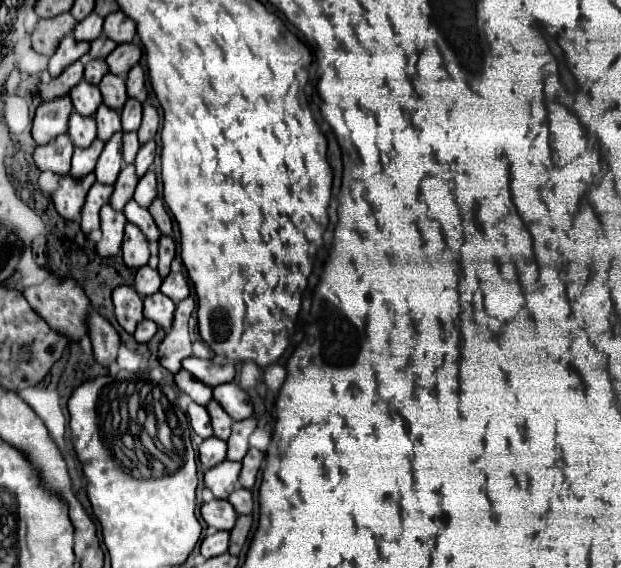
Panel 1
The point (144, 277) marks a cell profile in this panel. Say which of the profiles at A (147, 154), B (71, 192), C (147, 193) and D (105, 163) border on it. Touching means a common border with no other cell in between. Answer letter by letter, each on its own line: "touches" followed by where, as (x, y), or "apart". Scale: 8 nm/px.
A: apart
B: apart
C: apart
D: apart

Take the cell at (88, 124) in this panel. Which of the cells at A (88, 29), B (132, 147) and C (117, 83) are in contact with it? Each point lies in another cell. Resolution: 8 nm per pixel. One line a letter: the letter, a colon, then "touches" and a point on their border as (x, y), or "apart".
A: apart
B: apart
C: apart

